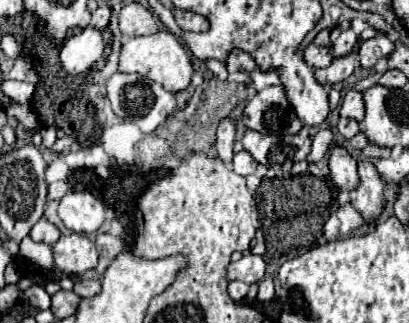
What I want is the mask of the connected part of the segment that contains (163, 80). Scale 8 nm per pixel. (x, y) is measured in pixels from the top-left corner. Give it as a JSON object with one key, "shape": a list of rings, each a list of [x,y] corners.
{"shape":[[[160,29],[160,31],[156,31],[152,35],[146,35],[146,37],[132,37],[132,39],[124,41],[122,51],[120,51],[118,71],[122,71],[122,73],[136,73],[140,77],[152,79],[152,81],[160,83],[170,93],[178,93],[178,91],[186,89],[190,85],[190,77],[194,73],[186,49],[166,29]]]}

